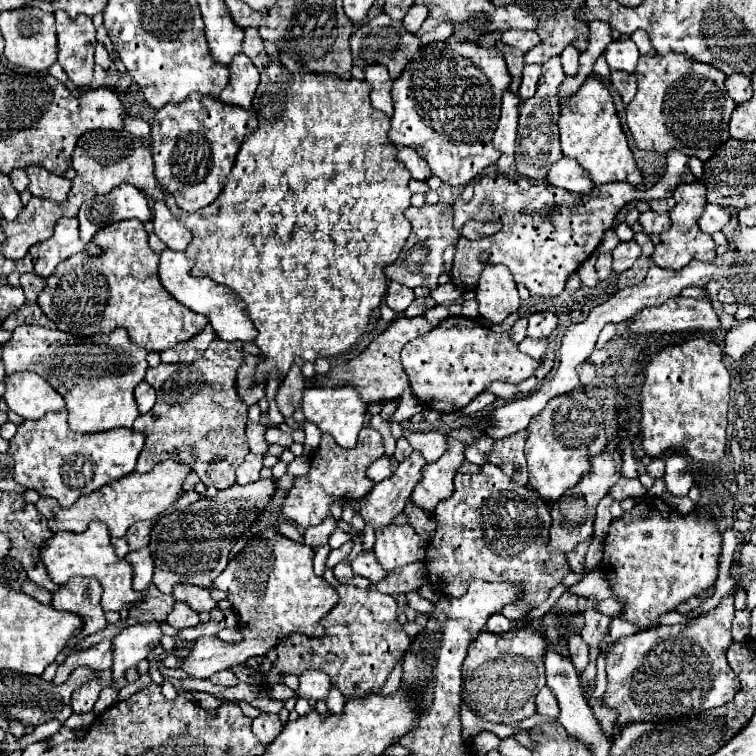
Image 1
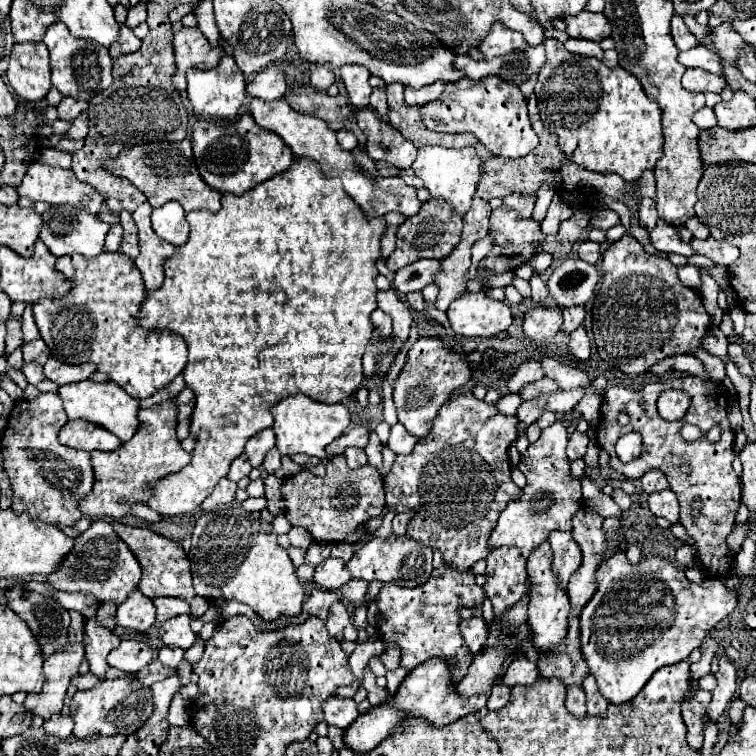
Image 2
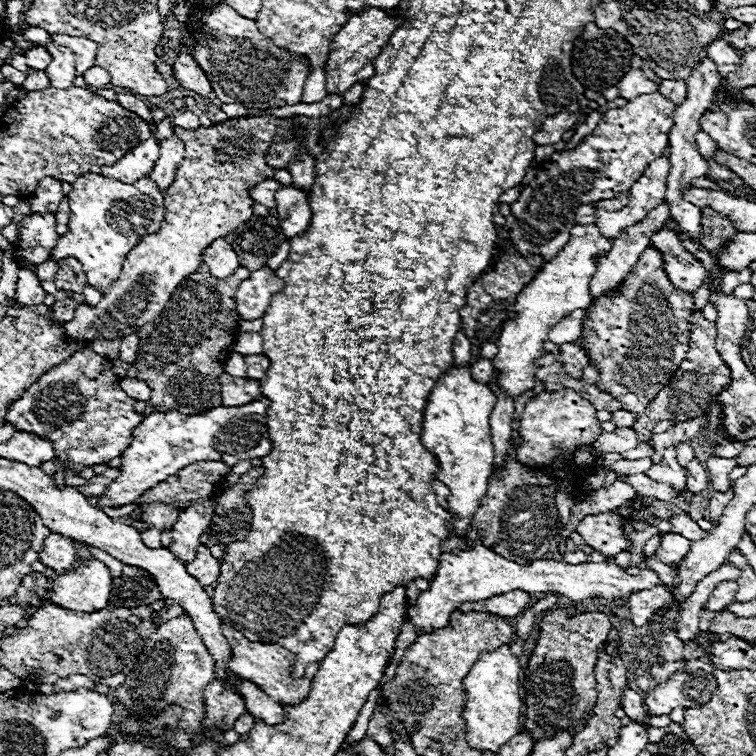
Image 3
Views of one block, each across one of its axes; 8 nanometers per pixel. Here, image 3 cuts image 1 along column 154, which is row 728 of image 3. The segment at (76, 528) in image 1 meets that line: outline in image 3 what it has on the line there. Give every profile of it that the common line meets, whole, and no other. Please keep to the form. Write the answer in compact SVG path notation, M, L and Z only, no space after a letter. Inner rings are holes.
M500 646L496 650L484 650L464 678L462 690L466 692L466 702L462 716L466 720L466 740L472 748L498 754L500 746L520 732L519 674L518 656L514 656L508 646Z

